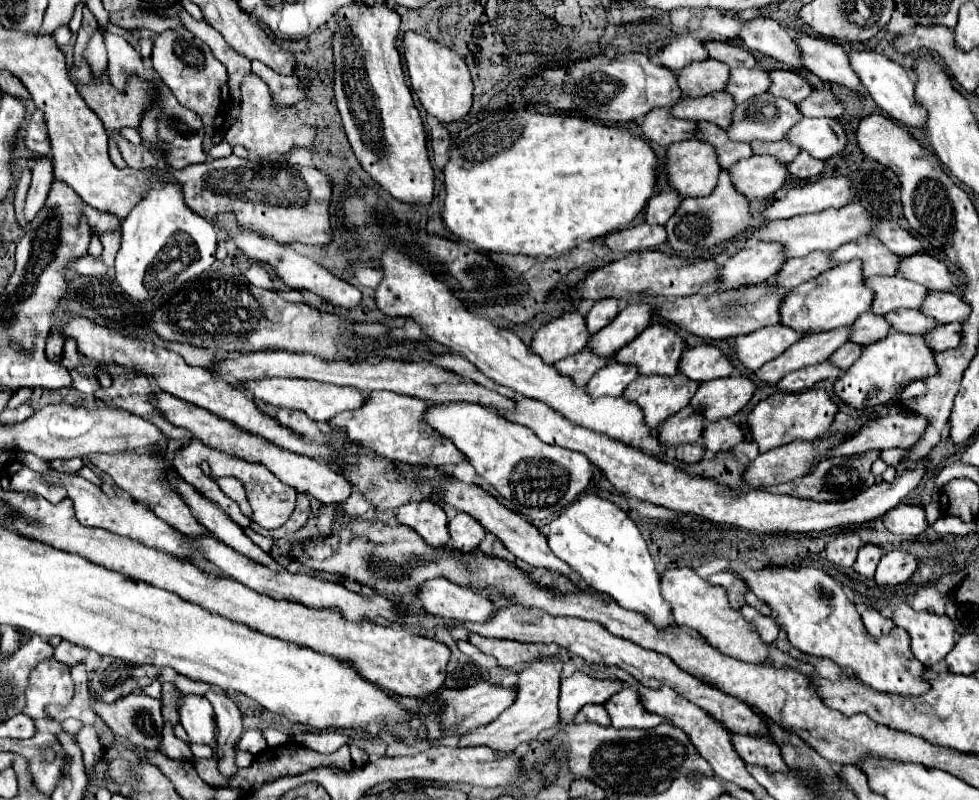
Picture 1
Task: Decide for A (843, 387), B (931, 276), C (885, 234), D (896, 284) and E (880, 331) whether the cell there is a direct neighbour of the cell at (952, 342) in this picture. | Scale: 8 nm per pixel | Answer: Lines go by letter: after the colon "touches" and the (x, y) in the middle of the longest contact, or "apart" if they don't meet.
A: touches (928, 345)
B: apart
C: apart
D: apart
E: apart

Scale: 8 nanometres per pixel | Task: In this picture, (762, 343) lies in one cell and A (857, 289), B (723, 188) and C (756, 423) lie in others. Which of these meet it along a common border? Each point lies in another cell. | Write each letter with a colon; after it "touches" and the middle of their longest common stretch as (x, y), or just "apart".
A: touches (792, 328)
B: apart
C: apart

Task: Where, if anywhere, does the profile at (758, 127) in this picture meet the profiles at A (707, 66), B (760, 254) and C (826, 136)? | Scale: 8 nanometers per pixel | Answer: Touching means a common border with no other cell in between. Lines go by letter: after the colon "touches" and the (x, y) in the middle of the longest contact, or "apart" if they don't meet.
A: apart
B: apart
C: touches (793, 126)

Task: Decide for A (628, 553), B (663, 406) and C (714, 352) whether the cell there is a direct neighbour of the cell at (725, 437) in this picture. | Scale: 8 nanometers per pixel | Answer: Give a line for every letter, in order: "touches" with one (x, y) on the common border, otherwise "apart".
A: apart
B: apart
C: apart

